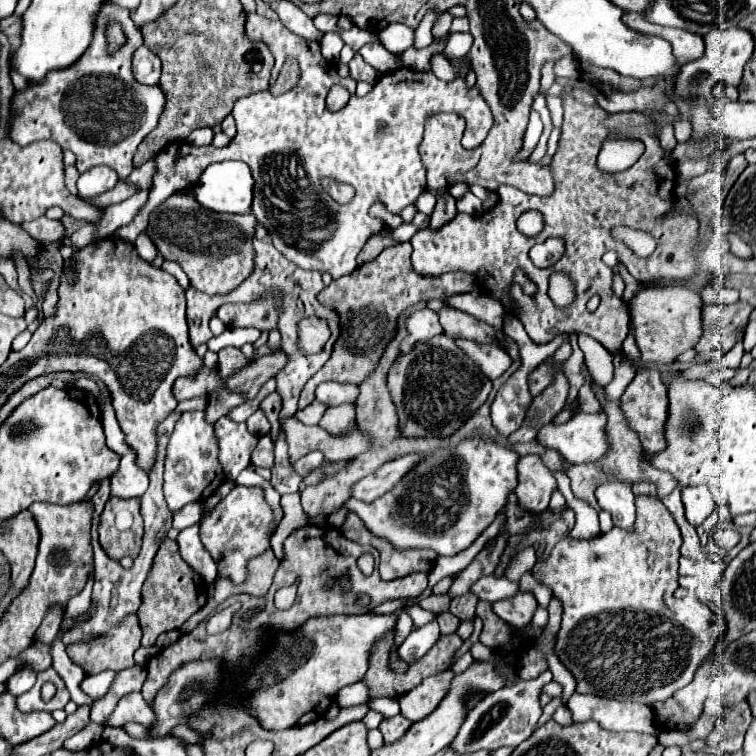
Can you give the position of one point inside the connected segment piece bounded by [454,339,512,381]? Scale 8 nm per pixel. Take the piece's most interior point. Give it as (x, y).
(492, 360)

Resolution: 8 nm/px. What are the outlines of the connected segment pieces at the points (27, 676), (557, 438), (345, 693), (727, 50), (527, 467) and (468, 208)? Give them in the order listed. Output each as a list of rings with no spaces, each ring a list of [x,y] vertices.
[[[22,669],[20,673],[8,679],[8,691],[14,695],[22,695],[24,691],[30,691],[34,681],[36,681],[36,673],[30,669]]]
[[[578,411],[570,421],[562,425],[548,423],[540,427],[536,433],[536,441],[542,447],[560,453],[560,457],[564,457],[572,465],[598,461],[608,451],[604,425],[604,411],[600,411],[598,415]]]
[[[358,681],[358,683],[350,685],[350,687],[344,687],[344,689],[338,691],[338,695],[336,695],[336,703],[338,703],[340,707],[362,705],[362,703],[366,703],[366,701],[368,701],[368,687],[366,687],[362,681]]]
[[[730,27],[730,29],[714,29],[708,35],[704,35],[706,51],[700,59],[694,59],[686,65],[682,65],[678,79],[674,83],[674,93],[678,97],[688,97],[690,93],[694,95],[710,95],[712,87],[716,83],[724,85],[734,85],[738,87],[742,79],[742,69],[748,63],[752,51],[754,51],[754,37],[750,31],[740,29],[740,27]]]
[[[526,455],[518,461],[518,487],[514,489],[520,507],[533,512],[548,509],[552,491],[556,489],[556,479],[542,463],[538,455]]]
[[[466,191],[458,199],[458,211],[464,211],[464,213],[480,213],[482,211],[482,201],[472,191]]]

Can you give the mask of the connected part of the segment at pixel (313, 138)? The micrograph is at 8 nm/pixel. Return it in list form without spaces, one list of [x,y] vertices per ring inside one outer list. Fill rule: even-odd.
[[[256,13],[248,15],[244,29],[248,39],[262,41],[274,55],[270,83],[276,81],[284,59],[298,59],[300,79],[296,87],[278,97],[270,91],[258,91],[236,99],[232,117],[236,119],[238,133],[228,147],[218,149],[176,143],[158,151],[154,155],[156,173],[152,177],[148,201],[136,213],[134,221],[118,227],[114,235],[122,241],[134,243],[146,227],[150,211],[154,211],[158,203],[164,203],[170,195],[174,195],[174,191],[194,187],[210,163],[236,159],[244,161],[252,171],[256,181],[252,213],[258,223],[268,229],[274,247],[300,269],[326,271],[338,279],[358,267],[356,255],[382,227],[382,221],[372,219],[368,209],[380,201],[390,213],[400,213],[406,205],[412,205],[422,191],[426,191],[426,169],[422,167],[418,153],[426,113],[460,113],[466,119],[462,145],[466,149],[474,149],[486,139],[493,125],[492,112],[476,87],[466,89],[466,79],[446,83],[434,73],[420,73],[406,67],[380,75],[366,97],[356,97],[356,81],[352,77],[338,77],[334,65],[320,57],[318,41],[306,41],[290,33],[280,21],[272,21]],[[334,83],[350,91],[350,101],[336,113],[328,111],[324,103],[330,85]],[[174,151],[182,153],[174,157]],[[290,161],[298,163],[302,171],[288,171]],[[320,177],[350,183],[356,189],[356,197],[348,205],[338,205],[322,191],[318,183]]]

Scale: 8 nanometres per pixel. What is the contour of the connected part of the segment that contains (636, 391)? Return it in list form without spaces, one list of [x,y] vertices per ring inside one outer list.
[[[638,367],[638,375],[632,379],[632,383],[626,387],[622,395],[622,411],[628,419],[628,425],[638,433],[638,439],[642,443],[644,451],[658,451],[666,447],[666,437],[664,437],[664,425],[668,419],[668,395],[666,387],[660,379],[658,369],[650,367]]]

